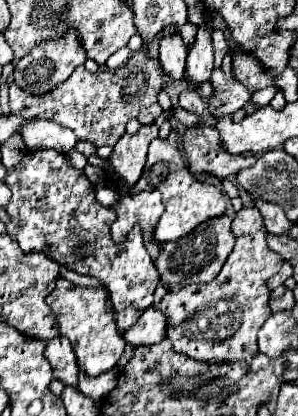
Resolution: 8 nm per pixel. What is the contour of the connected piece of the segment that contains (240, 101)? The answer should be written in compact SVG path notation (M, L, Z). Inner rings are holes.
M213 69L211 85L213 93L209 97L209 113L213 117L231 115L249 103L249 89L233 73L226 79L223 69Z

